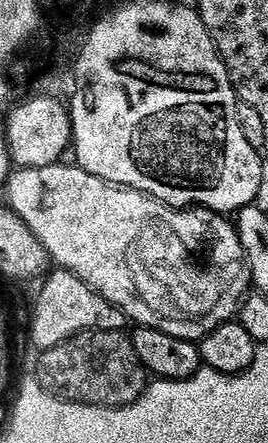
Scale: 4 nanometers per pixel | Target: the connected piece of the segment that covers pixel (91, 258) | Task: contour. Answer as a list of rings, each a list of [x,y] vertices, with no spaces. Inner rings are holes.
[[[58,163],[51,167],[39,167],[38,169],[26,169],[18,172],[17,177],[17,204],[16,213],[35,239],[44,247],[54,266],[67,269],[77,276],[80,281],[87,283],[100,297],[107,299],[115,307],[125,312],[130,322],[147,329],[158,329],[167,335],[175,335],[179,339],[200,342],[215,327],[234,320],[238,316],[241,302],[245,300],[251,289],[249,276],[249,262],[245,259],[245,252],[241,246],[241,240],[237,237],[236,228],[229,225],[228,220],[222,219],[212,211],[186,211],[181,207],[166,207],[162,202],[147,199],[144,193],[137,189],[127,189],[124,185],[112,185],[110,181],[99,179],[87,171],[83,171],[76,164]]]

